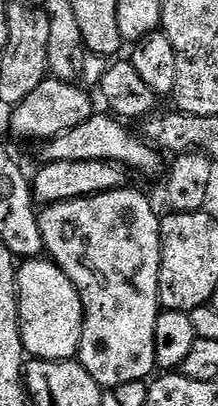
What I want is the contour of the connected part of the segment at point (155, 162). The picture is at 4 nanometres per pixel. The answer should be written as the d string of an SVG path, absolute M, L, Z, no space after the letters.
M93 115L85 123L65 131L60 137L53 137L42 146L44 162L49 161L112 161L115 165L126 167L132 174L155 177L164 172L165 161L160 150L143 140L138 132L130 133L122 120L114 116Z

